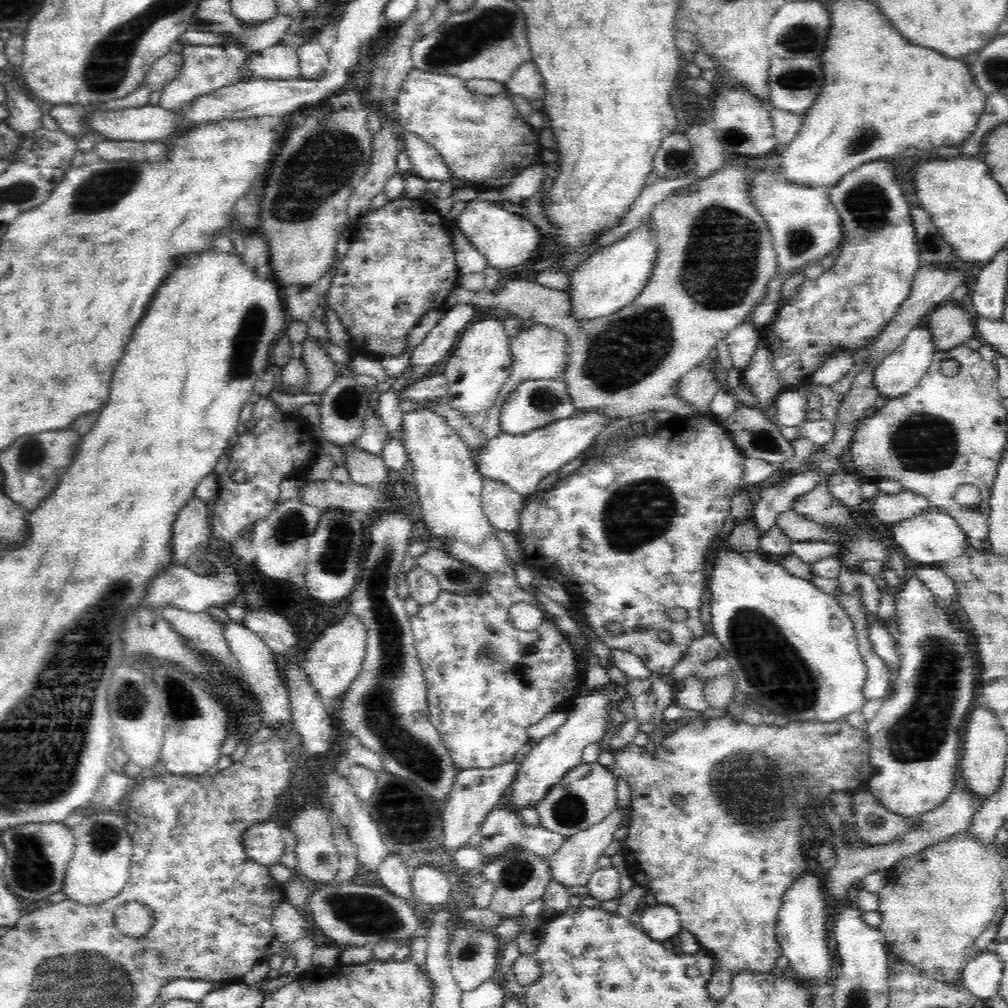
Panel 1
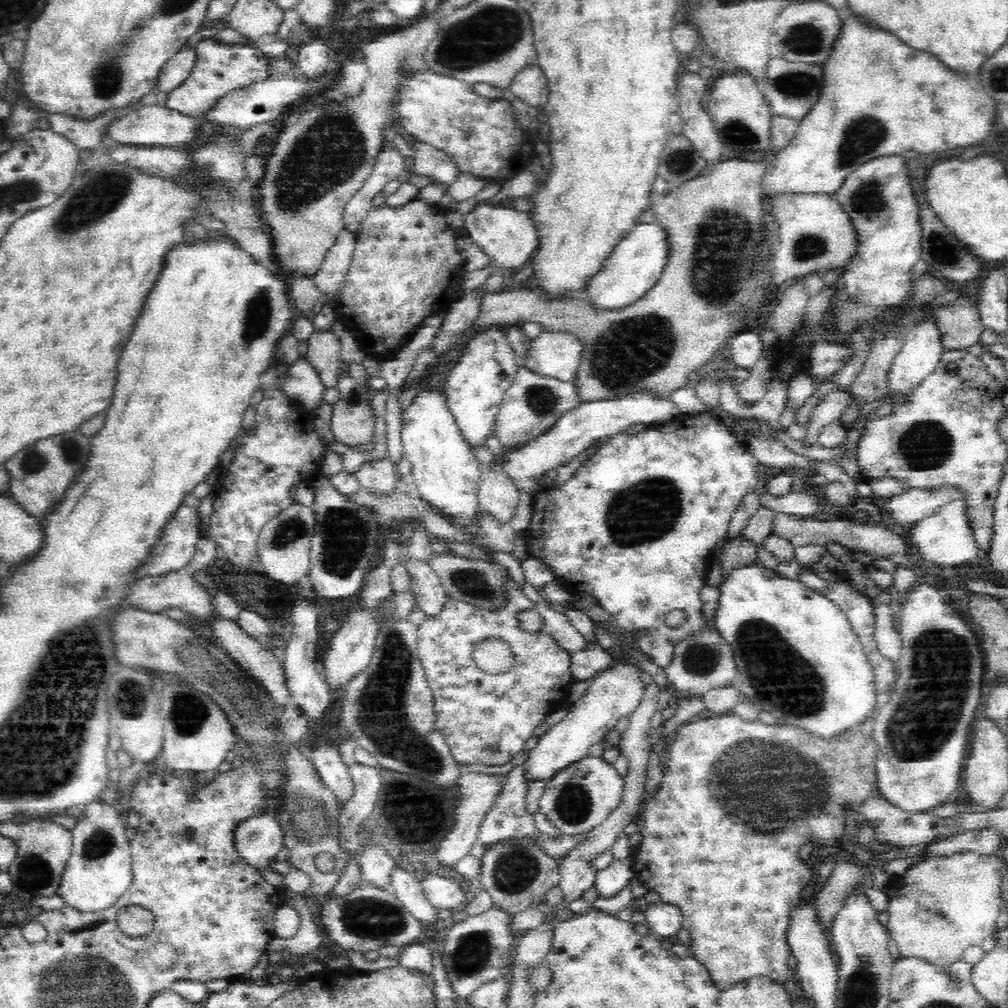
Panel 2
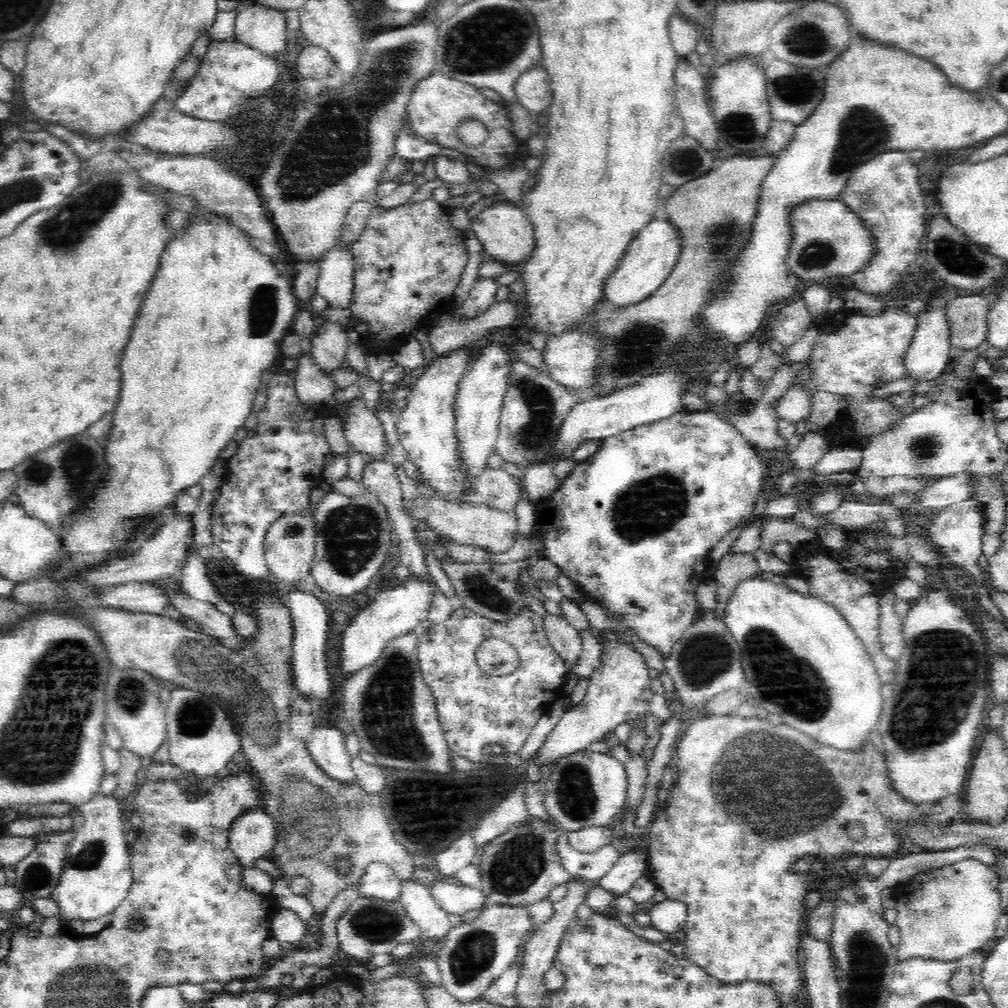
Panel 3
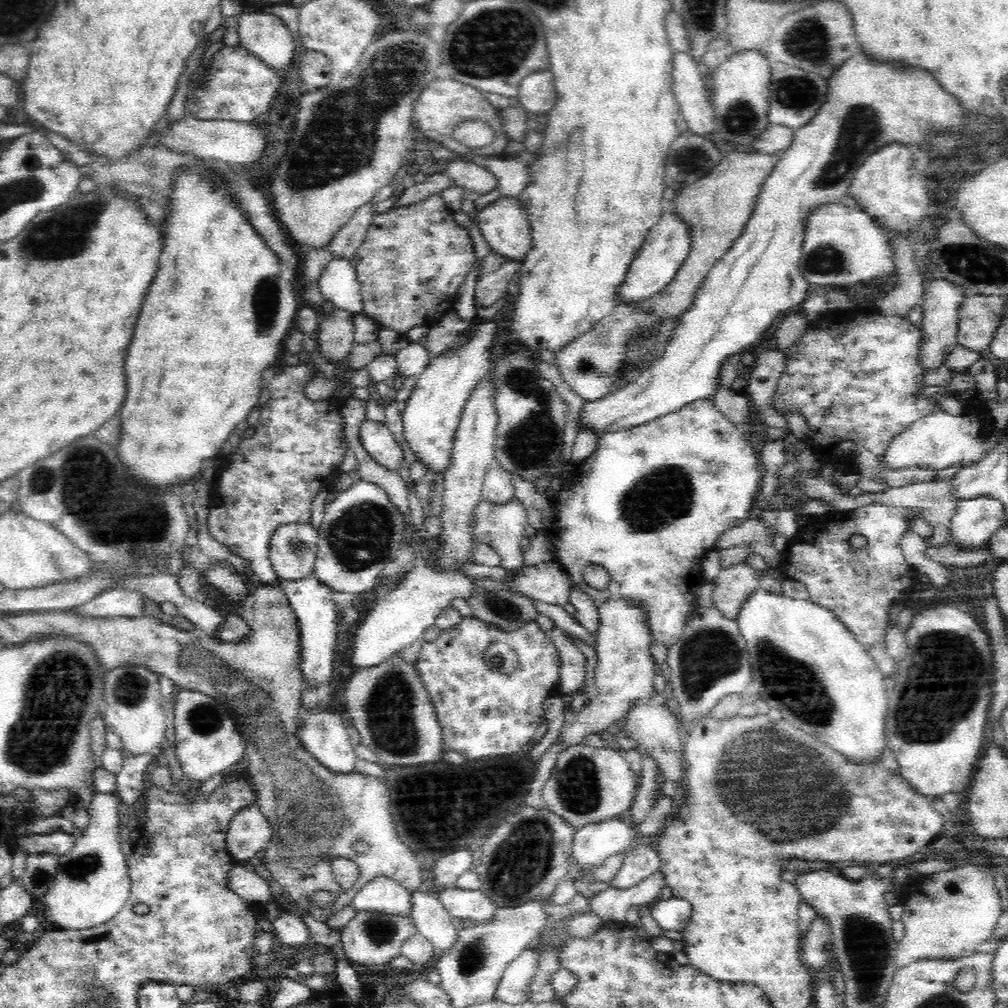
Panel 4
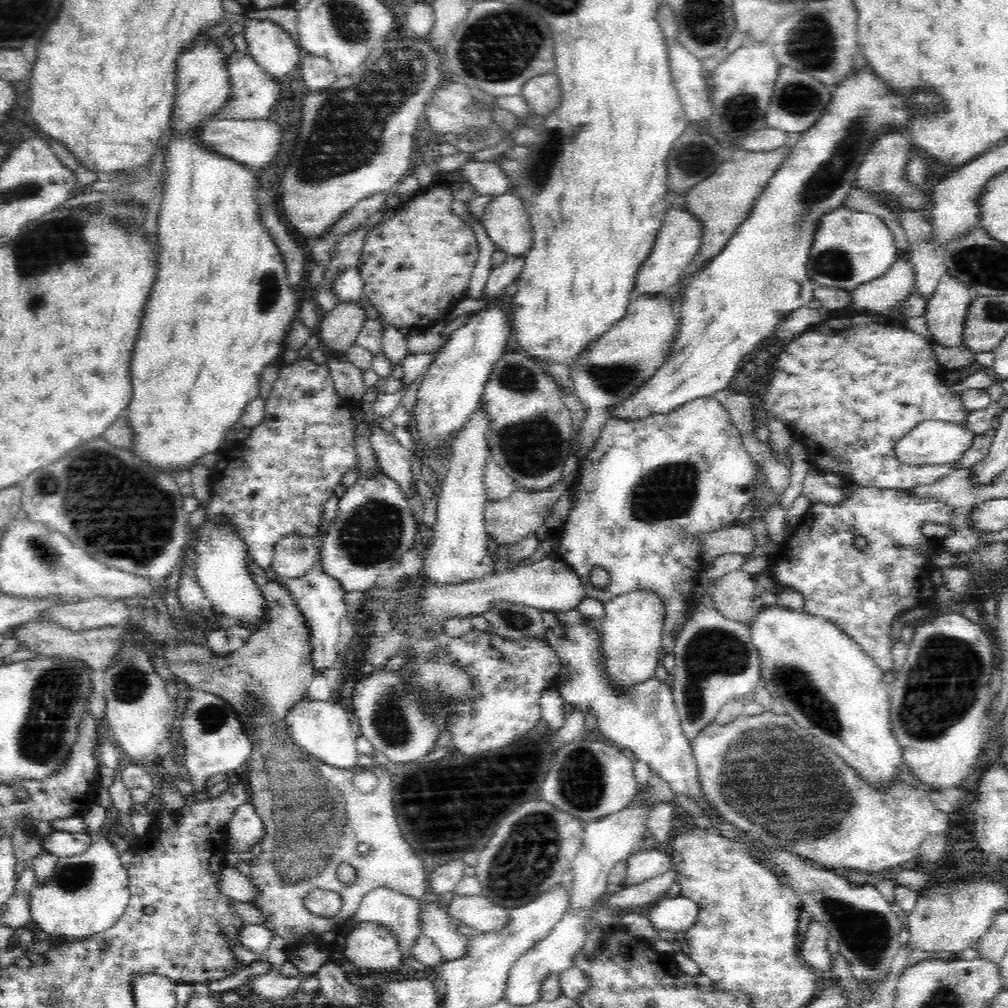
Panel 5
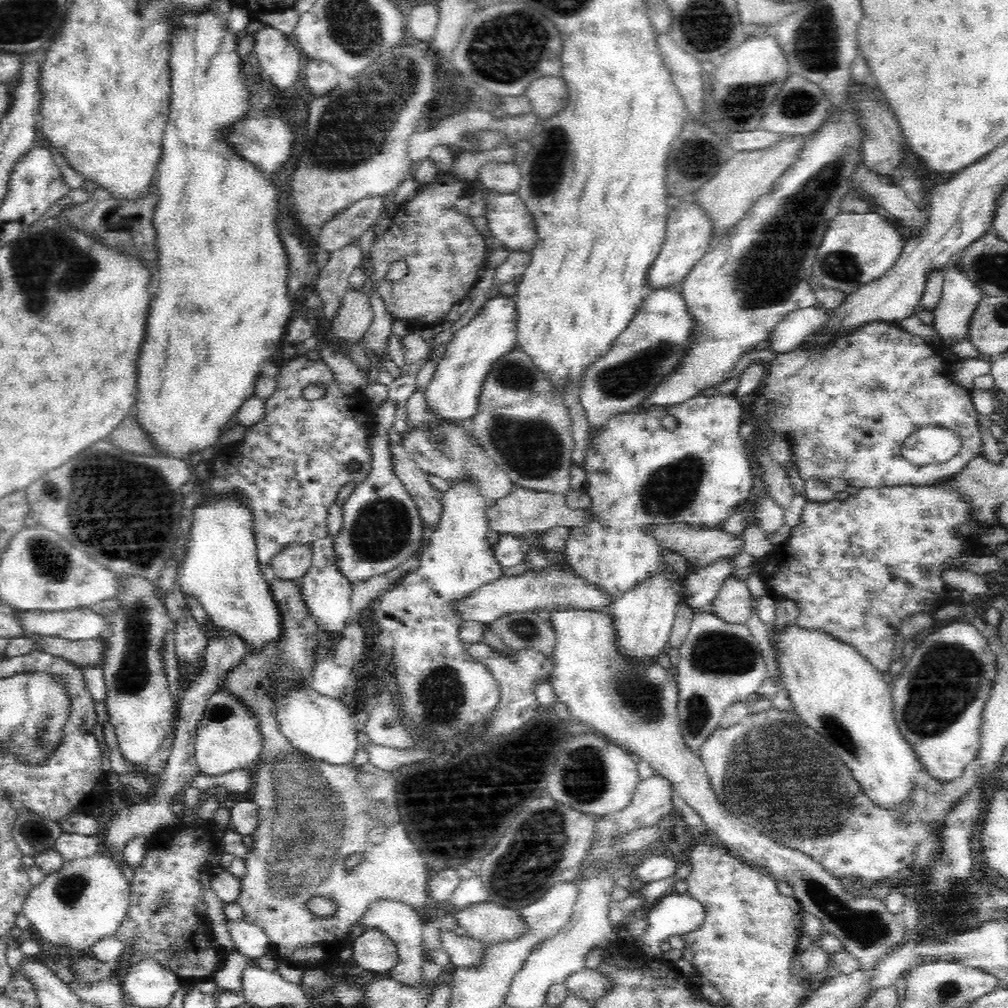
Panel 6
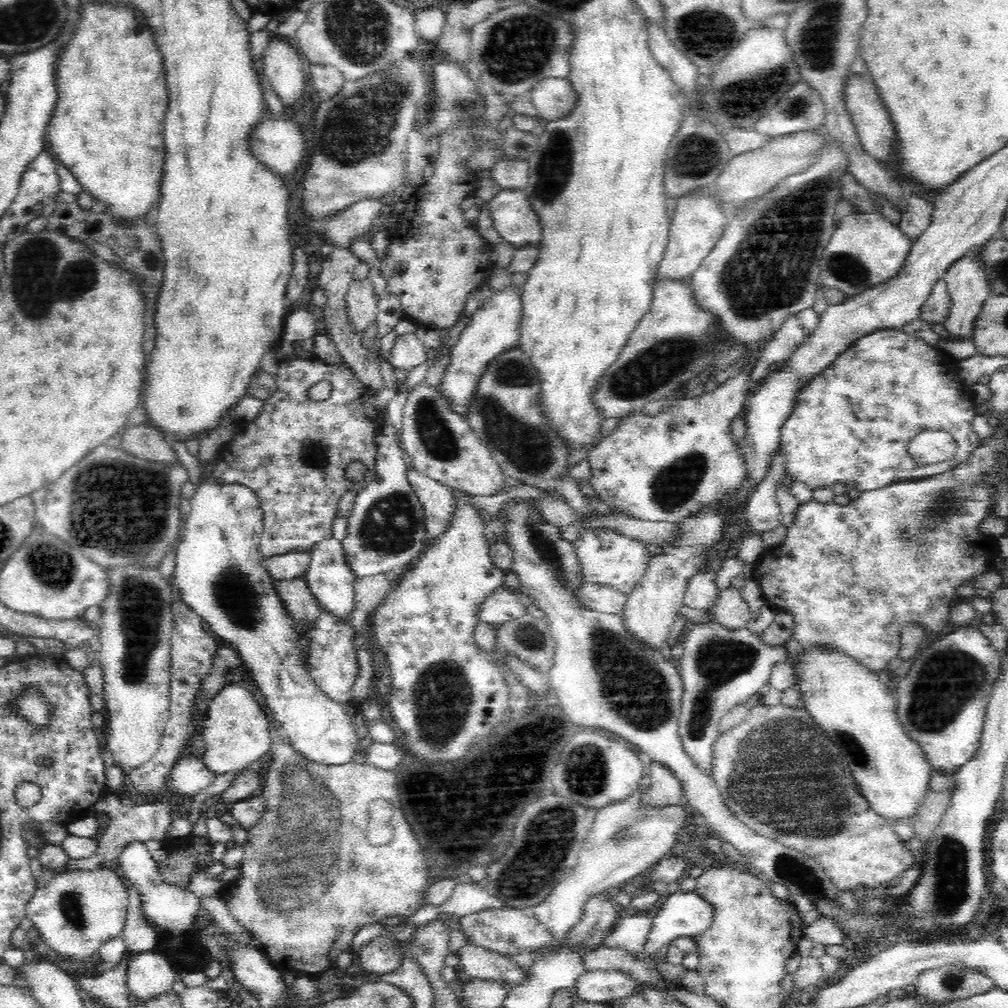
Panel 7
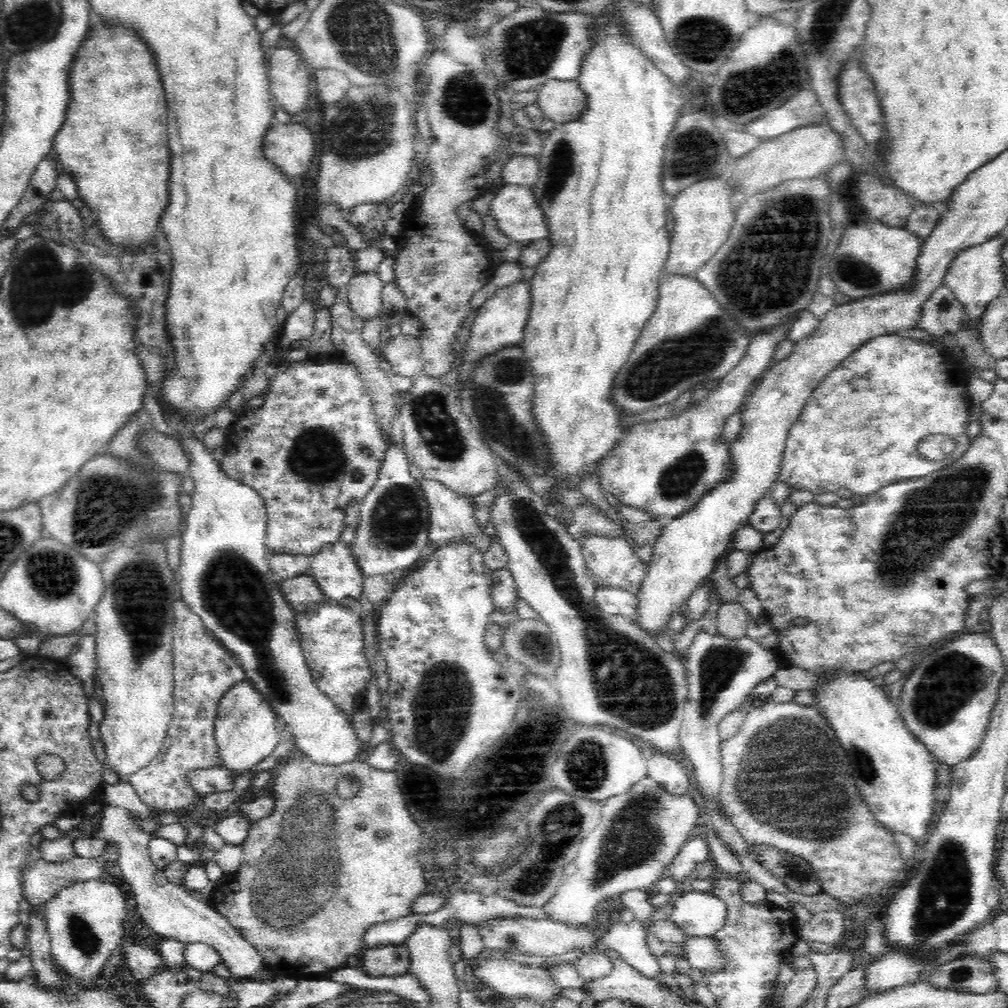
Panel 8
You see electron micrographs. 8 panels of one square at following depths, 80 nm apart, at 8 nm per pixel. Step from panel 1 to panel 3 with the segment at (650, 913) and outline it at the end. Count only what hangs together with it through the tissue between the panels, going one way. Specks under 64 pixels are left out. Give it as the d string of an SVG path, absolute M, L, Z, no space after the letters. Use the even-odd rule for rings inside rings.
M666 899L656 903L649 912L651 924L663 932L668 932L670 936L678 930L682 930L686 920L686 905L682 901Z

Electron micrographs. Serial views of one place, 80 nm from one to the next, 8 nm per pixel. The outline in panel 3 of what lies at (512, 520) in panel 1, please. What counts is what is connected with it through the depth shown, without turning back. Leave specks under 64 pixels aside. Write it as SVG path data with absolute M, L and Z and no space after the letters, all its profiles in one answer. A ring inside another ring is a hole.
M486 467L478 476L472 502L488 504L490 508L508 512L514 510L519 502L519 489L514 476L503 468Z

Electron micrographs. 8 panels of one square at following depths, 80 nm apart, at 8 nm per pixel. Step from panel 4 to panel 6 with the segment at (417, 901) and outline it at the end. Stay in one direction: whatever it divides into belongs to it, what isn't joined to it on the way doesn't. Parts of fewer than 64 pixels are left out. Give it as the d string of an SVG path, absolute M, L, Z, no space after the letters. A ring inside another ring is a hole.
M444 930L440 932L440 941L442 949L450 955L451 966L472 968L484 960L482 943L466 934L459 936L454 930Z

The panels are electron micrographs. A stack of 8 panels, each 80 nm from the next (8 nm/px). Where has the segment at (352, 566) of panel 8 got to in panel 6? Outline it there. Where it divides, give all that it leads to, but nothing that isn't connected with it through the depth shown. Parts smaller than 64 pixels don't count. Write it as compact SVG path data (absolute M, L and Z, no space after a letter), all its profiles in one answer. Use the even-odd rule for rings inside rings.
M332 537L320 538L311 543L312 564L298 583L302 597L310 609L310 613L316 617L318 629L329 634L342 634L348 618L350 618L352 596L352 584L350 580L340 571L337 564L336 553L334 553L334 540Z

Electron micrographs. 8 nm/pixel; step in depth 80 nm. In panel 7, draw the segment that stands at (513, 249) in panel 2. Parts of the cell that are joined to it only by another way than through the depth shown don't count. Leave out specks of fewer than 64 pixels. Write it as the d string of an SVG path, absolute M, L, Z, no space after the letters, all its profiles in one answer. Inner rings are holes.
M502 189L486 204L494 228L516 248L540 243L542 225L524 189Z

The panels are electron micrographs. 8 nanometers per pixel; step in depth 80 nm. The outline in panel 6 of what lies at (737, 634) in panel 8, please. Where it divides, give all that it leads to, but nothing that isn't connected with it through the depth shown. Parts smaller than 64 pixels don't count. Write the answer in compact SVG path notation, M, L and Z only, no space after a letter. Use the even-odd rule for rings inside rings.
M731 575L718 590L711 610L732 624L746 624L753 614L753 604L754 599L746 581L740 581Z

